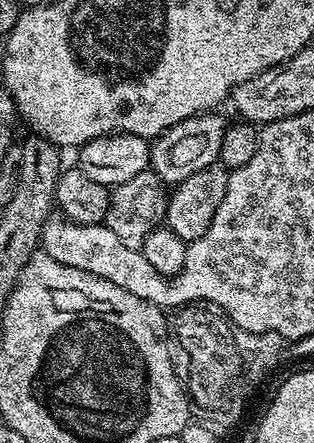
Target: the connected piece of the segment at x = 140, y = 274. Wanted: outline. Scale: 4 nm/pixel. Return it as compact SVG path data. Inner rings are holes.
M63 218L49 219L44 225L42 248L50 254L50 258L66 266L86 270L98 278L106 278L114 282L114 286L122 286L122 290L130 290L130 294L138 294L138 298L146 298L146 302L156 304L159 308L176 310L184 306L180 284L172 284L169 277L158 274L158 270L146 262L139 248L127 248L118 234L114 234L114 230L110 230L105 223L76 224L73 220Z

